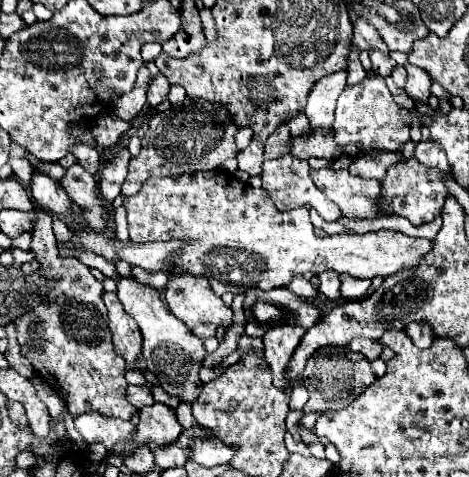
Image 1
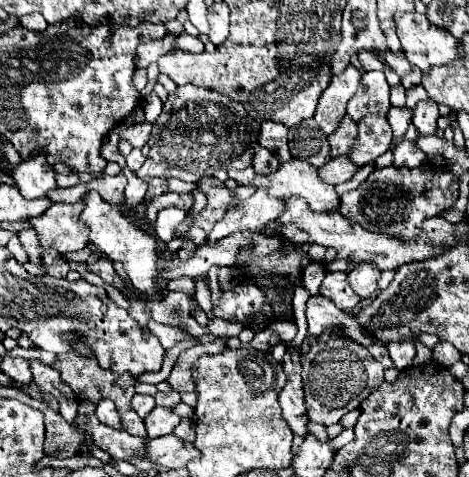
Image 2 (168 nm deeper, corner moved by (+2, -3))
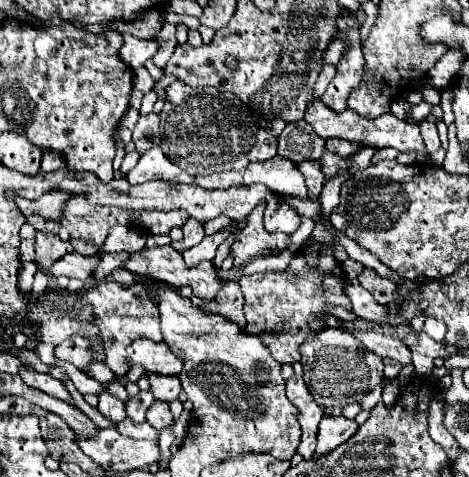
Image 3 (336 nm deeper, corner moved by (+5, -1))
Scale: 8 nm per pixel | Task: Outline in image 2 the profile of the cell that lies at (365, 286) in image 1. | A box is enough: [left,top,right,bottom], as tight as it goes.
[347,263,381,299]

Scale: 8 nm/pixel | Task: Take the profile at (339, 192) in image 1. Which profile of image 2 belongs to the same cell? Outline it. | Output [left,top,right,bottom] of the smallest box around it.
[261,159,339,211]

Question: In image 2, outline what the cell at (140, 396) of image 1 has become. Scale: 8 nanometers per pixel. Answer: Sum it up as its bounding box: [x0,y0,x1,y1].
[131,395,155,419]

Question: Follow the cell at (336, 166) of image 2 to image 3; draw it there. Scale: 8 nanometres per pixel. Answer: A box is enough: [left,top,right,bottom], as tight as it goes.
[296,161,324,199]

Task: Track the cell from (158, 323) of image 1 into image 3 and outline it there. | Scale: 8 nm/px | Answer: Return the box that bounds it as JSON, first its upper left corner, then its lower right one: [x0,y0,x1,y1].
[50,247,102,281]

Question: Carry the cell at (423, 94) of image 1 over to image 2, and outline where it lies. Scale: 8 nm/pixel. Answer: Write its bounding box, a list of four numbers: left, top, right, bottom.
[413,101,439,135]

